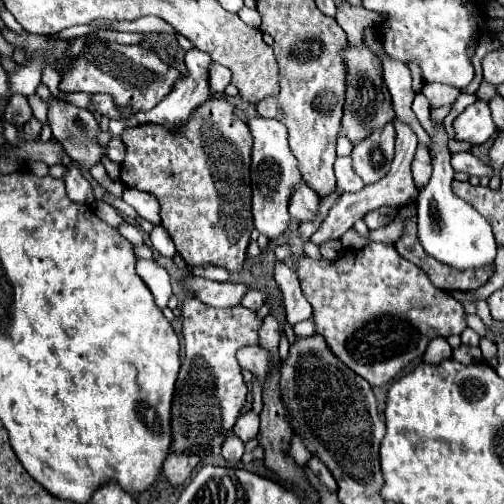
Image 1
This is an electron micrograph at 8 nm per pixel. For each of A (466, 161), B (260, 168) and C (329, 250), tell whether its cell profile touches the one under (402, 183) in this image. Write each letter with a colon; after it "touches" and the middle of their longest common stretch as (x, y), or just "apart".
A: apart
B: apart
C: touches (328, 240)

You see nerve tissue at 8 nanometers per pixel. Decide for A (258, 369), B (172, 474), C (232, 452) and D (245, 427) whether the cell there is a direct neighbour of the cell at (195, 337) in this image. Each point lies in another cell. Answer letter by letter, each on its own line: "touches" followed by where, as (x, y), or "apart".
A: touches (238, 349)
B: touches (186, 454)
C: touches (224, 441)
D: touches (236, 421)

